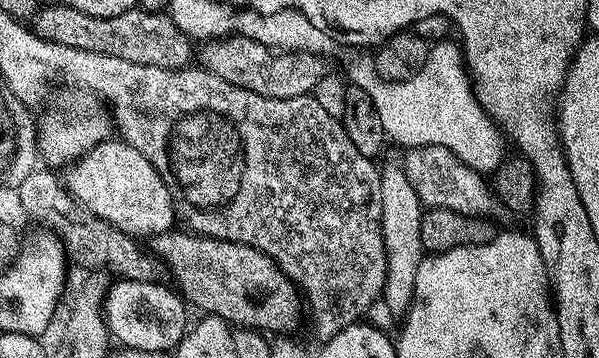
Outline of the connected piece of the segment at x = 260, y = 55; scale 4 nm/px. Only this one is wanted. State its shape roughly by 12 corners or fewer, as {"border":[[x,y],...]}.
{"border":[[244,35],[212,40],[204,70],[270,99],[308,95],[325,74],[307,52]]}

